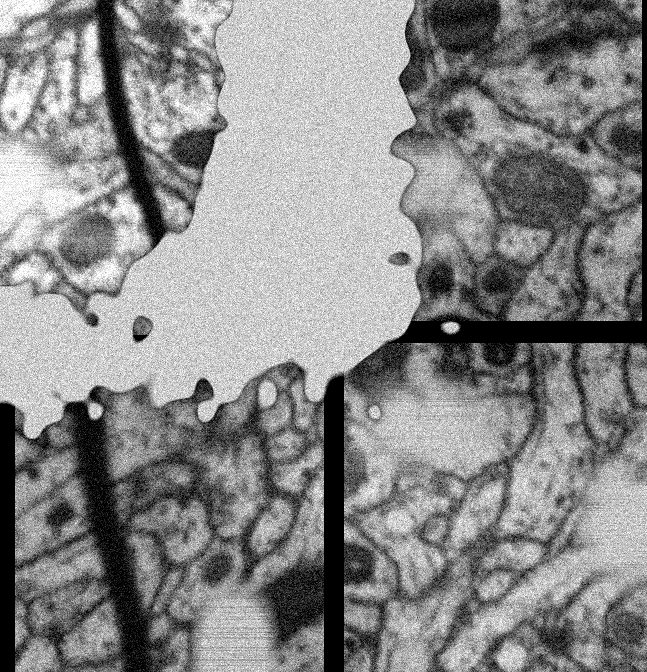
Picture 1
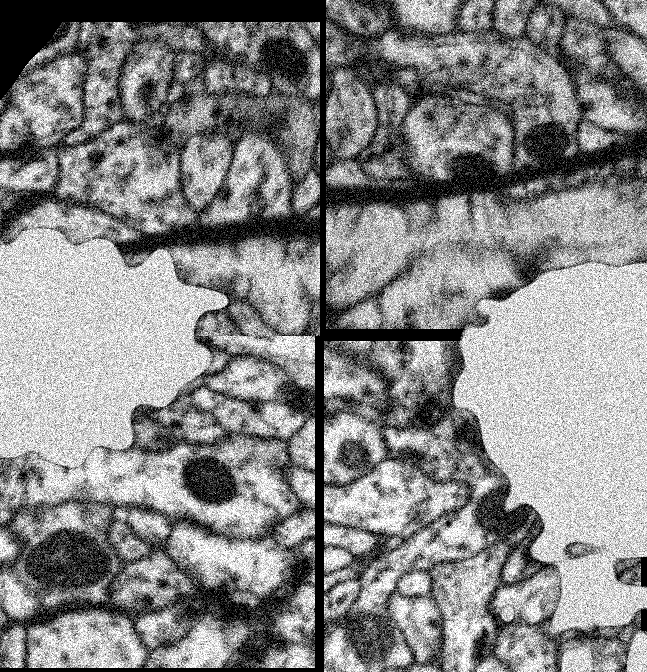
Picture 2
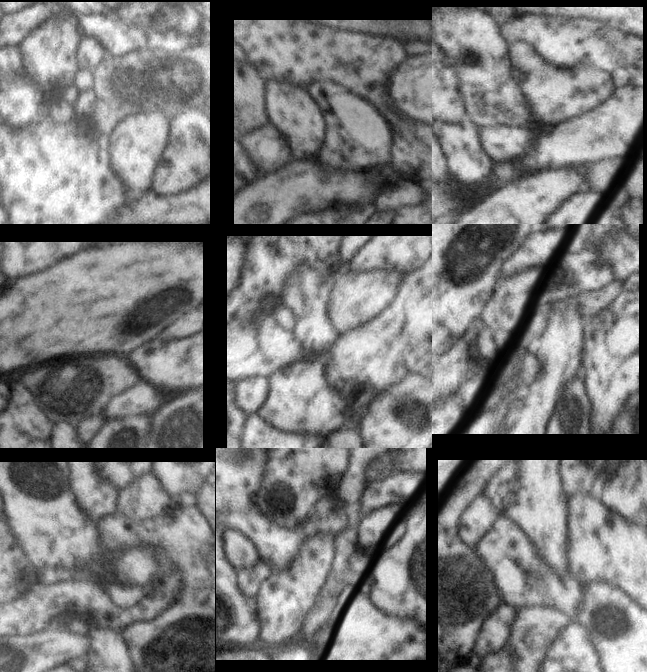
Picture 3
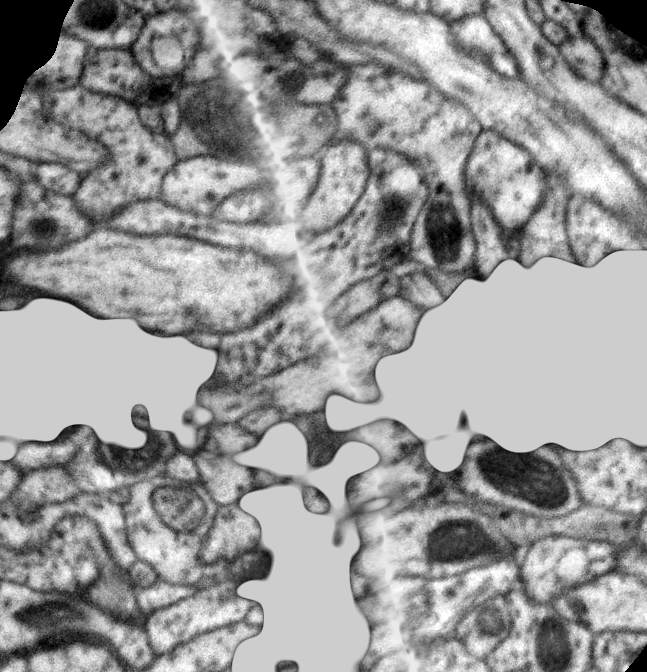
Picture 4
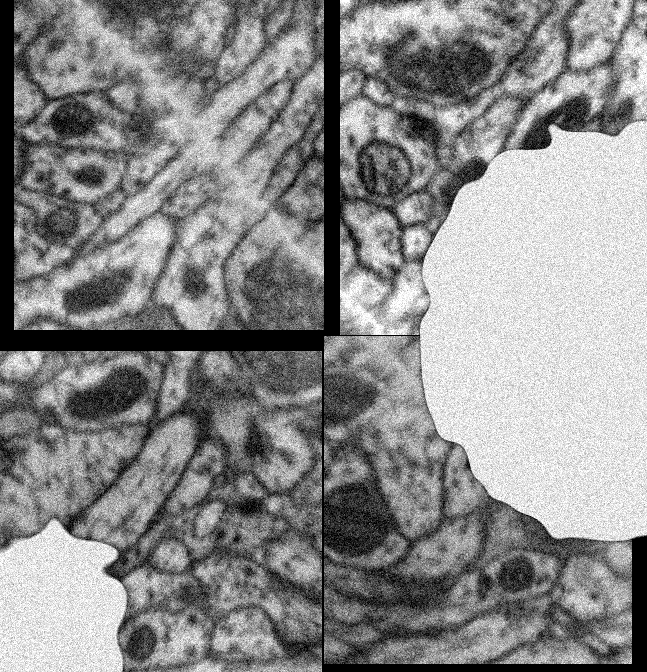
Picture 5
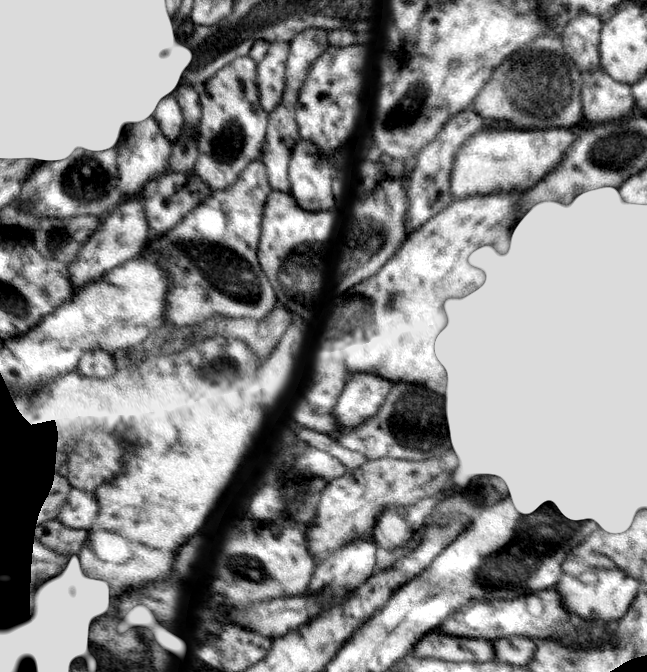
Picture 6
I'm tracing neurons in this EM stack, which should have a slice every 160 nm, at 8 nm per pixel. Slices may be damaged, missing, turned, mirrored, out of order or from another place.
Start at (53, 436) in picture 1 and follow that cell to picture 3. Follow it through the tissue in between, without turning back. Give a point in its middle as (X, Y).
(240, 551)

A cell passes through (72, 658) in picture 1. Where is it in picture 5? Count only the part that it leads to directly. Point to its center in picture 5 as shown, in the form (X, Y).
(377, 230)

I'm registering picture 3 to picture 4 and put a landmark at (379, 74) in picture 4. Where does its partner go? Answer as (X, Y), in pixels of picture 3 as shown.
(273, 29)

